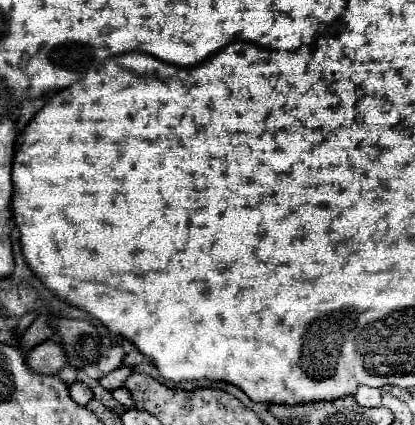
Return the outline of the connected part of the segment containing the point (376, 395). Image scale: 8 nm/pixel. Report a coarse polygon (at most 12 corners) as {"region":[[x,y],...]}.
{"region":[[362,385],[354,397],[360,407],[380,407],[380,389]]}

